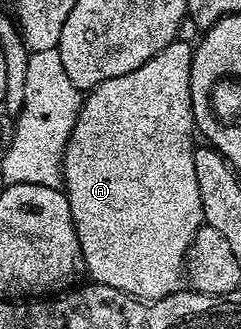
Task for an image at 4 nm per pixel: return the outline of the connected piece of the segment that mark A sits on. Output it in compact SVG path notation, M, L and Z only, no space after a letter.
M183 40L171 42L162 52L150 56L142 68L134 68L134 72L126 72L126 76L114 76L114 80L106 80L92 90L80 104L80 115L74 124L74 132L64 149L63 189L68 196L70 212L74 220L74 228L78 232L78 240L84 257L84 268L92 282L101 282L110 288L118 288L130 296L141 300L165 298L181 289L182 279L186 274L188 246L194 236L205 225L202 212L202 196L198 196L198 176L194 176L194 123L192 121L192 101L190 100L190 68L192 67L193 47L187 46Z

